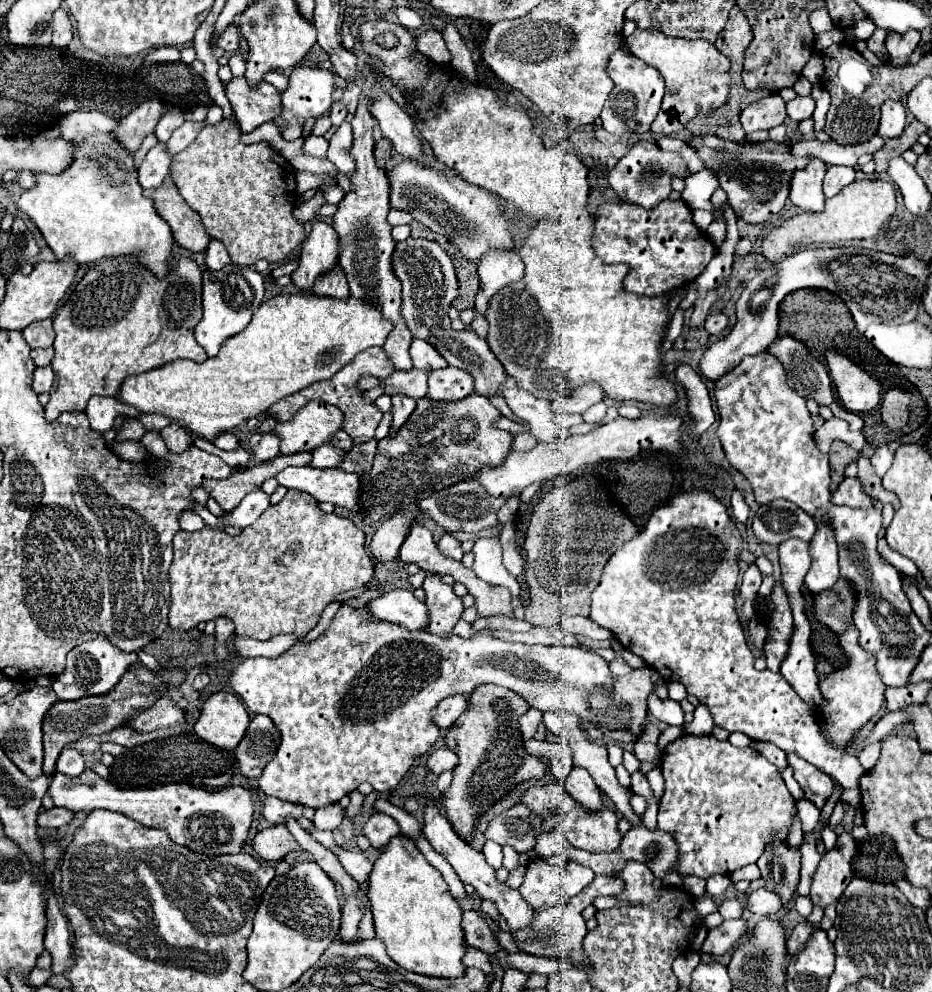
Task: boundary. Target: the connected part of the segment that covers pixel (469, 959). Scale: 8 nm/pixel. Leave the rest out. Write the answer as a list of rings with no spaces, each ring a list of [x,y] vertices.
[[[467,948],[465,958],[463,958],[463,964],[465,964],[465,968],[479,968],[479,970],[483,970],[483,972],[489,974],[489,976],[493,974],[493,970],[491,970],[491,966],[489,966],[487,954],[479,952],[477,948]]]

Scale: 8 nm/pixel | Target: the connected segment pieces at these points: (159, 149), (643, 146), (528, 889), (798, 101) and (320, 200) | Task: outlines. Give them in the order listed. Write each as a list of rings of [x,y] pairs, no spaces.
[[[157,144],[153,150],[147,152],[145,160],[137,170],[137,180],[143,188],[157,188],[163,178],[169,174],[171,156],[165,152],[163,144]]]
[[[641,140],[611,170],[611,188],[621,200],[627,200],[631,204],[639,204],[641,208],[651,210],[671,194],[673,178],[685,180],[687,176],[691,176],[691,172],[679,154],[663,152],[655,142]]]
[[[537,858],[529,862],[519,892],[531,904],[531,908],[551,908],[577,896],[593,880],[593,876],[595,874],[591,872],[591,868],[585,868],[577,862],[551,866],[545,860]]]
[[[797,96],[795,100],[789,100],[787,102],[787,116],[791,120],[795,120],[795,122],[801,122],[805,118],[811,118],[813,110],[815,110],[815,100],[811,96],[809,98]]]
[[[317,192],[313,200],[309,200],[309,202],[305,202],[303,206],[297,206],[297,208],[295,208],[295,218],[297,218],[301,224],[307,224],[307,222],[311,222],[311,220],[317,216],[317,210],[319,210],[323,204],[325,204],[325,198],[323,198],[321,192]]]

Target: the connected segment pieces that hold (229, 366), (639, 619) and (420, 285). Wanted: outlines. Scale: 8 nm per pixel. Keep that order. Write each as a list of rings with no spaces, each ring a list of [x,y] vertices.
[[[301,292],[301,294],[281,294],[281,296],[275,296],[271,300],[265,300],[257,310],[255,310],[255,316],[251,320],[251,324],[239,332],[237,336],[231,336],[223,346],[221,346],[221,352],[215,356],[215,358],[209,358],[205,360],[203,364],[197,364],[197,362],[191,362],[191,360],[175,360],[175,362],[169,362],[161,368],[155,368],[151,372],[145,372],[141,376],[129,376],[123,386],[121,386],[121,392],[119,392],[119,400],[129,404],[129,406],[135,406],[137,410],[141,410],[143,414],[151,414],[151,412],[161,412],[161,414],[167,414],[171,416],[175,422],[179,422],[181,426],[189,428],[195,436],[203,436],[207,440],[213,440],[217,434],[221,432],[227,432],[227,430],[233,430],[235,426],[239,426],[241,422],[245,422],[247,418],[261,418],[267,408],[271,404],[275,404],[277,400],[281,400],[283,396],[289,396],[289,394],[295,394],[307,386],[311,386],[313,382],[319,382],[319,380],[327,380],[331,378],[335,372],[339,372],[347,362],[351,362],[355,358],[355,354],[371,348],[371,346],[383,346],[387,336],[391,332],[391,320],[385,320],[383,314],[379,312],[379,308],[375,308],[373,304],[367,304],[359,298],[353,298],[349,296],[347,300],[335,300],[335,298],[329,298],[329,296],[313,296],[313,292]]]
[[[691,490],[691,492],[681,492],[677,496],[671,498],[671,502],[667,502],[665,506],[659,506],[647,526],[645,526],[645,532],[637,534],[633,540],[629,540],[627,544],[623,544],[607,562],[605,570],[603,570],[603,576],[601,576],[601,582],[599,586],[595,588],[593,592],[593,604],[591,604],[591,620],[595,620],[599,626],[607,628],[609,632],[613,632],[613,636],[625,644],[623,648],[631,650],[633,654],[641,656],[645,660],[645,664],[653,670],[657,670],[665,682],[681,682],[689,694],[697,696],[697,700],[709,708],[713,720],[717,726],[725,728],[727,732],[743,732],[745,736],[749,736],[751,740],[757,740],[757,742],[773,742],[775,746],[779,746],[781,750],[785,752],[797,752],[797,756],[801,756],[803,760],[807,760],[809,764],[813,764],[815,768],[819,768],[821,772],[837,778],[837,782],[843,786],[843,788],[859,788],[859,778],[865,774],[863,766],[859,764],[859,760],[855,756],[851,756],[849,752],[841,750],[841,748],[833,748],[823,736],[821,736],[821,730],[819,730],[819,724],[815,720],[815,714],[813,710],[797,696],[797,692],[791,688],[791,684],[777,672],[771,672],[771,670],[755,670],[753,668],[753,660],[755,656],[751,654],[751,648],[747,644],[747,638],[745,638],[745,632],[741,628],[741,622],[739,622],[739,616],[737,616],[737,608],[735,608],[735,588],[737,588],[737,576],[739,576],[739,554],[743,550],[743,538],[735,526],[735,522],[731,520],[731,516],[727,514],[727,508],[715,498],[713,492],[709,490]]]
[[[407,238],[395,244],[395,252],[391,256],[391,266],[395,276],[401,282],[401,312],[407,328],[415,338],[421,338],[437,348],[437,352],[449,362],[449,366],[467,370],[475,378],[477,394],[499,394],[499,386],[503,384],[505,370],[491,352],[489,344],[481,340],[475,332],[457,332],[451,328],[451,320],[447,318],[447,310],[457,296],[457,278],[455,266],[445,250],[431,240]]]

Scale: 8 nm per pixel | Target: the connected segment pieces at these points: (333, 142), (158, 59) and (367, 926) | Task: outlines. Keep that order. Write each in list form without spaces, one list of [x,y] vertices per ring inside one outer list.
[[[343,122],[335,134],[329,140],[329,150],[327,150],[327,158],[335,164],[335,168],[341,174],[351,174],[355,170],[355,160],[349,154],[349,148],[353,144],[353,132],[351,132],[351,124]]]
[[[167,46],[167,48],[157,48],[153,54],[149,54],[147,58],[145,58],[145,66],[151,66],[151,64],[161,64],[161,62],[177,62],[179,60],[179,50],[177,48],[171,48],[171,46]]]
[[[365,910],[365,914],[363,914],[363,920],[361,920],[361,936],[363,936],[363,938],[373,938],[373,936],[375,936],[371,910]]]

